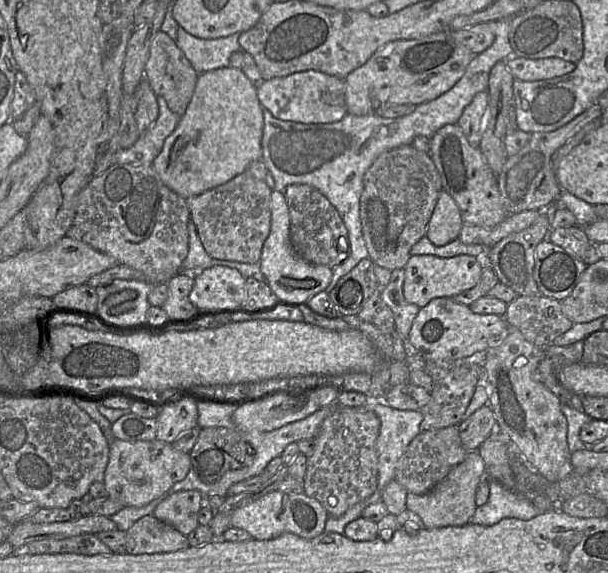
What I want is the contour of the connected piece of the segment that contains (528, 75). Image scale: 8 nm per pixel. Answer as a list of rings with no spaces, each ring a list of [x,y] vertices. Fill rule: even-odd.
[[[511,57],[506,61],[513,77],[522,81],[547,80],[572,72],[576,64],[558,57],[529,59]]]

